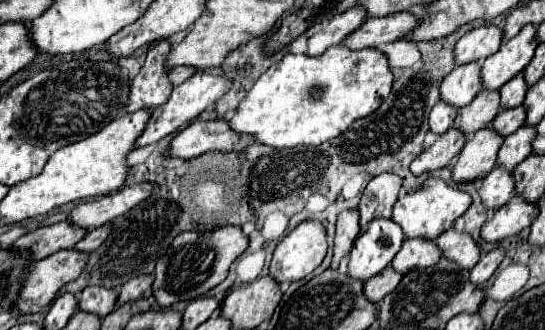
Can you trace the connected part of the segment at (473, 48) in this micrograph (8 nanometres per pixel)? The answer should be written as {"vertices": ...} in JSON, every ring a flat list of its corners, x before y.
{"vertices":[[483,24,469,30,455,46,457,64,467,64,473,60,485,60,501,46,503,32,493,24]]}

